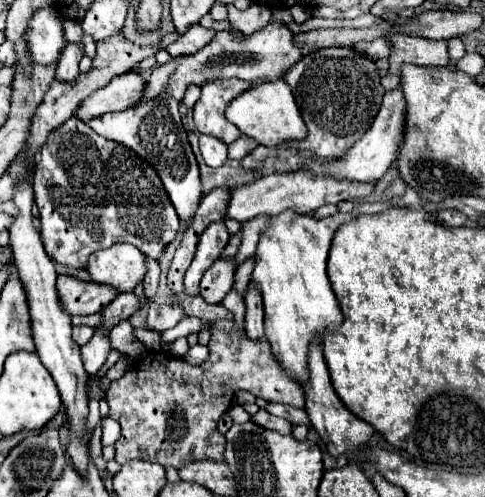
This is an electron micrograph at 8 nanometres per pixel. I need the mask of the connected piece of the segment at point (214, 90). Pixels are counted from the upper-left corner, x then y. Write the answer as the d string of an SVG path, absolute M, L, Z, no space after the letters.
M220 79L212 81L208 85L202 85L202 95L198 103L194 105L194 123L200 133L214 135L226 145L232 143L236 137L240 137L240 129L226 121L224 109L230 99L238 97L246 89L254 87L252 83L238 81L238 79Z

